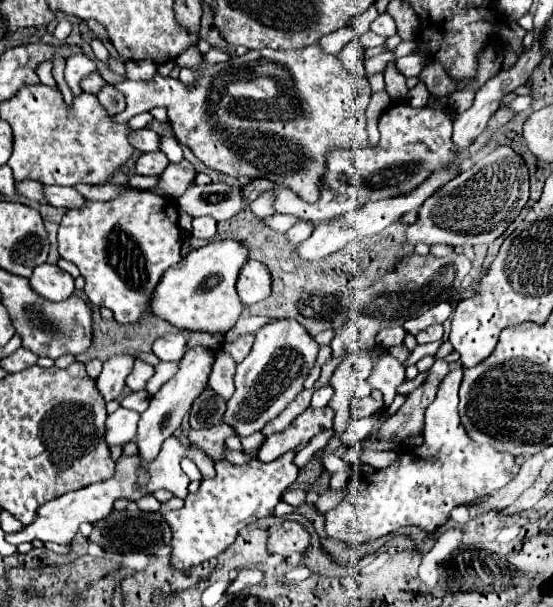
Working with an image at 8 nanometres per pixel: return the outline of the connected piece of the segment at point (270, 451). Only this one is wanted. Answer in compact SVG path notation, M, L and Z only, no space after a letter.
M329 406L319 408L319 410L307 408L303 414L299 414L293 420L293 424L289 428L285 428L279 434L269 436L267 442L263 444L263 448L259 450L257 458L263 462L271 462L271 460L283 456L283 452L309 444L311 438L319 436L323 430L333 428L333 418L335 418L335 410Z

